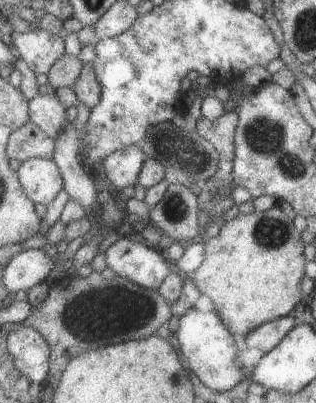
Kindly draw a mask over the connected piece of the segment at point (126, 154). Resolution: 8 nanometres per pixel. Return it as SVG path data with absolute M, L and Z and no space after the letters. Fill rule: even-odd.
M127 146L103 162L108 179L120 190L140 183L140 175L147 159L146 151L137 146Z

